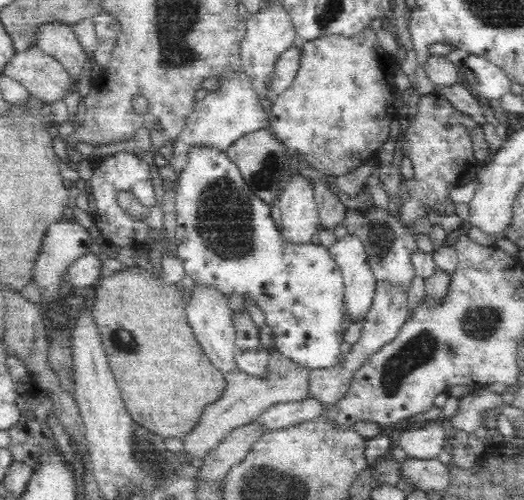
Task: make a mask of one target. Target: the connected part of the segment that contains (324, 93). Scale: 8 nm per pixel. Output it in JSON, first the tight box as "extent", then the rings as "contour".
{"extent":[268,22,396,178],"contour":[[[370,22],[362,24],[356,32],[352,34],[340,34],[339,32],[326,32],[322,36],[316,36],[316,38],[308,38],[299,41],[298,47],[298,69],[290,82],[290,86],[281,92],[268,107],[269,126],[270,131],[282,141],[290,150],[295,153],[300,153],[306,160],[314,165],[325,176],[334,176],[334,178],[340,178],[340,176],[348,176],[352,174],[357,167],[362,164],[367,164],[376,161],[378,157],[378,148],[382,148],[382,144],[388,141],[390,123],[395,118],[395,107],[393,106],[394,95],[396,92],[396,85],[394,85],[393,74],[396,70],[394,66],[393,55],[388,53],[384,46],[380,43],[374,28],[370,25]]]}

